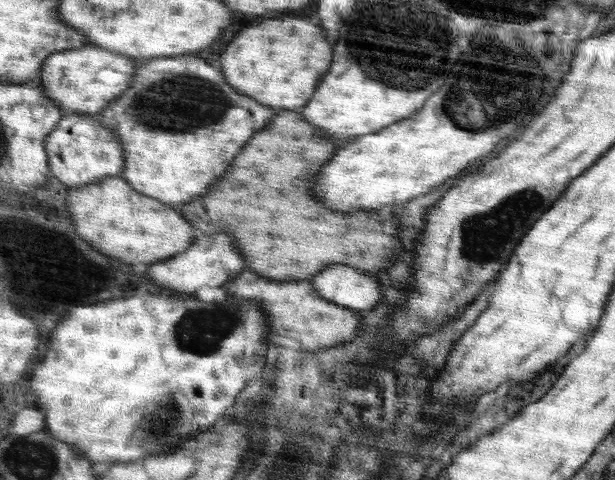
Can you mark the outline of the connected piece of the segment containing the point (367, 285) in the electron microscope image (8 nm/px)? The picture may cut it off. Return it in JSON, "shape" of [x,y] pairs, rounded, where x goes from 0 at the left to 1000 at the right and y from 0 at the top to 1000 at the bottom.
{"shape":[[[545,550],[512,571],[506,585],[514,610],[540,631],[567,644],[607,646],[628,625],[623,583],[592,560]]]}

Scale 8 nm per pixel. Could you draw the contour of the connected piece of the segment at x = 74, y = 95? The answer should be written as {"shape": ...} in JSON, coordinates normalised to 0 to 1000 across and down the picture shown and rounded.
{"shape":[[[143,92],[78,117],[65,142],[63,163],[72,181],[72,198],[78,198],[88,217],[94,215],[106,238],[151,240],[185,213],[211,179],[221,138],[237,133],[242,125],[215,121]]]}

